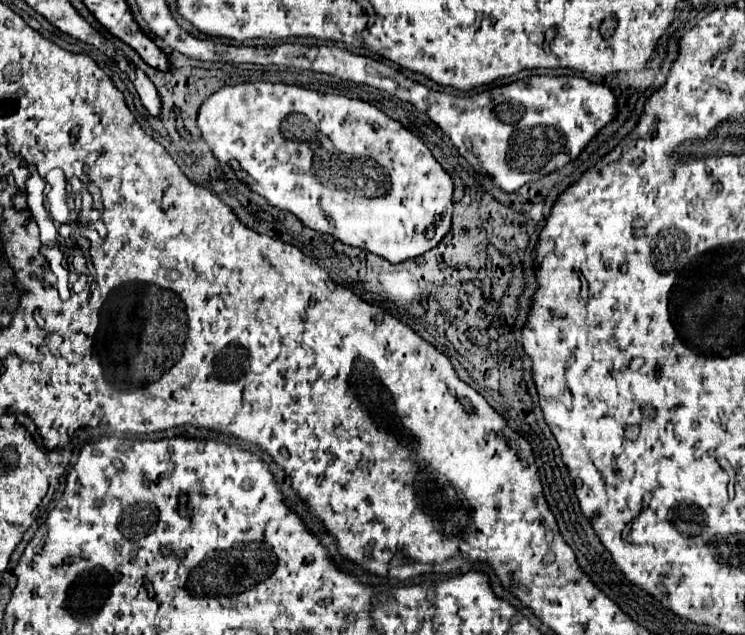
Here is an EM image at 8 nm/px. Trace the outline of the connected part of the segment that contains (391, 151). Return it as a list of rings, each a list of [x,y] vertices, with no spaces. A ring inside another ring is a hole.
[[[266,81],[242,83],[242,85],[234,85],[234,87],[222,87],[220,91],[216,91],[212,97],[208,97],[202,103],[200,113],[198,113],[198,127],[202,131],[204,141],[214,151],[216,159],[220,163],[232,165],[234,169],[240,167],[240,179],[244,179],[248,183],[248,187],[252,191],[256,191],[258,195],[262,195],[270,205],[274,205],[278,209],[292,211],[310,229],[328,233],[346,245],[372,251],[372,253],[388,259],[390,263],[402,263],[406,259],[424,255],[426,251],[434,249],[452,229],[452,205],[454,205],[452,177],[434,159],[432,151],[422,143],[422,139],[418,139],[412,131],[408,131],[398,121],[390,119],[388,115],[384,115],[380,109],[376,109],[370,103],[342,97],[342,95],[340,97],[338,95],[320,95],[316,91],[310,91],[304,87],[294,87],[294,85],[278,85],[278,83],[266,83]]]

